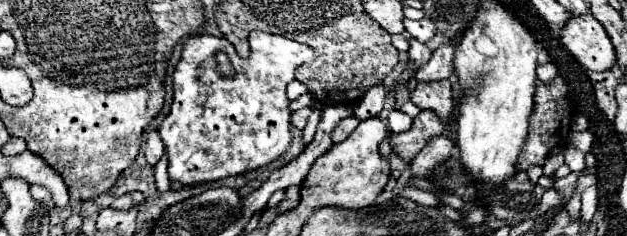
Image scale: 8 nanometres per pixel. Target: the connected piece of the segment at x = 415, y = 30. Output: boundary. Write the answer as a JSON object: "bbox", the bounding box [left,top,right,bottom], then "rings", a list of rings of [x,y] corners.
{"bbox":[405,17,437,43],"rings":[[[427,17],[421,19],[421,21],[409,21],[409,19],[405,19],[405,29],[407,29],[407,33],[409,33],[413,39],[417,39],[417,41],[421,41],[421,43],[431,41],[431,39],[435,37],[435,33],[437,33],[435,23],[431,23]]]}

